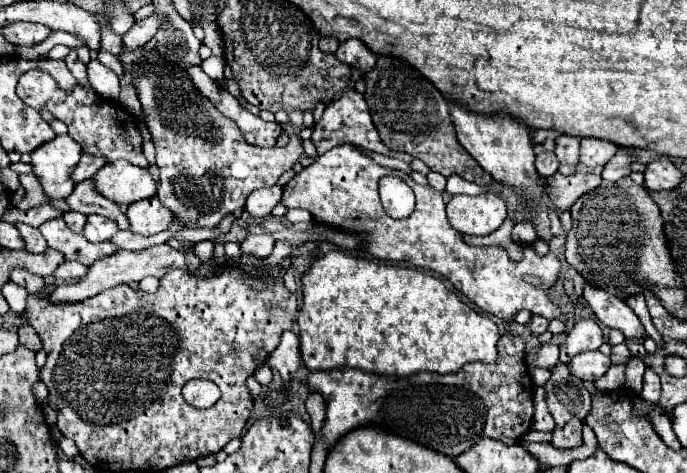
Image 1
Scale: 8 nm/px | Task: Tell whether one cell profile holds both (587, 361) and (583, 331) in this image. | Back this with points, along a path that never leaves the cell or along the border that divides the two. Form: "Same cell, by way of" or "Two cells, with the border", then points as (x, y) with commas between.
Two cells, with the border (567, 363), (570, 362), (570, 360), (572, 360), (572, 358), (576, 356), (576, 354), (581, 354), (582, 352), (587, 351), (599, 350)

